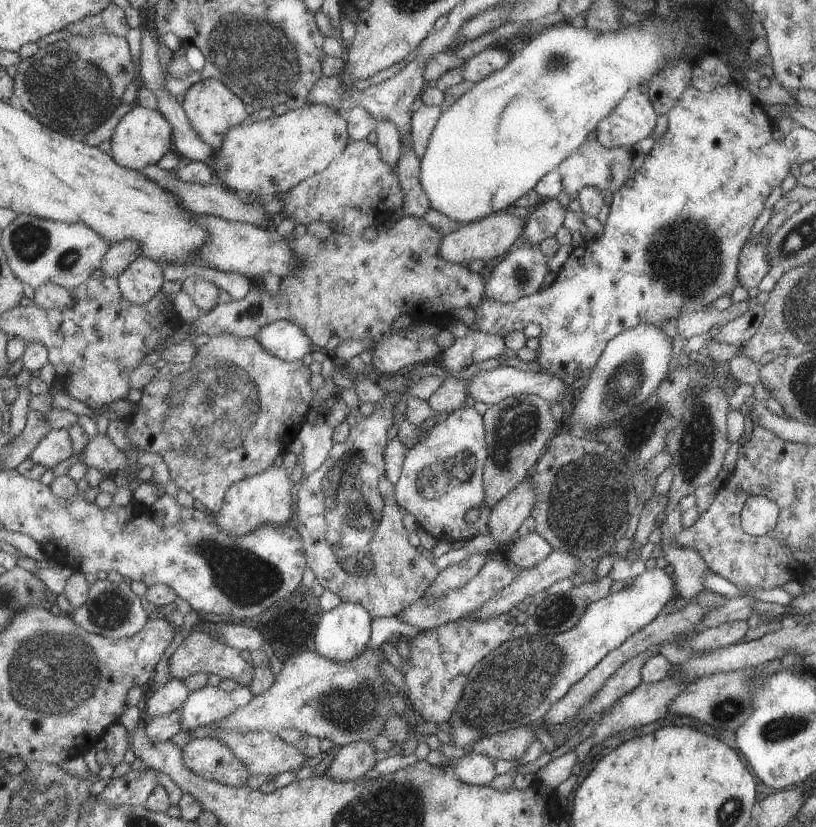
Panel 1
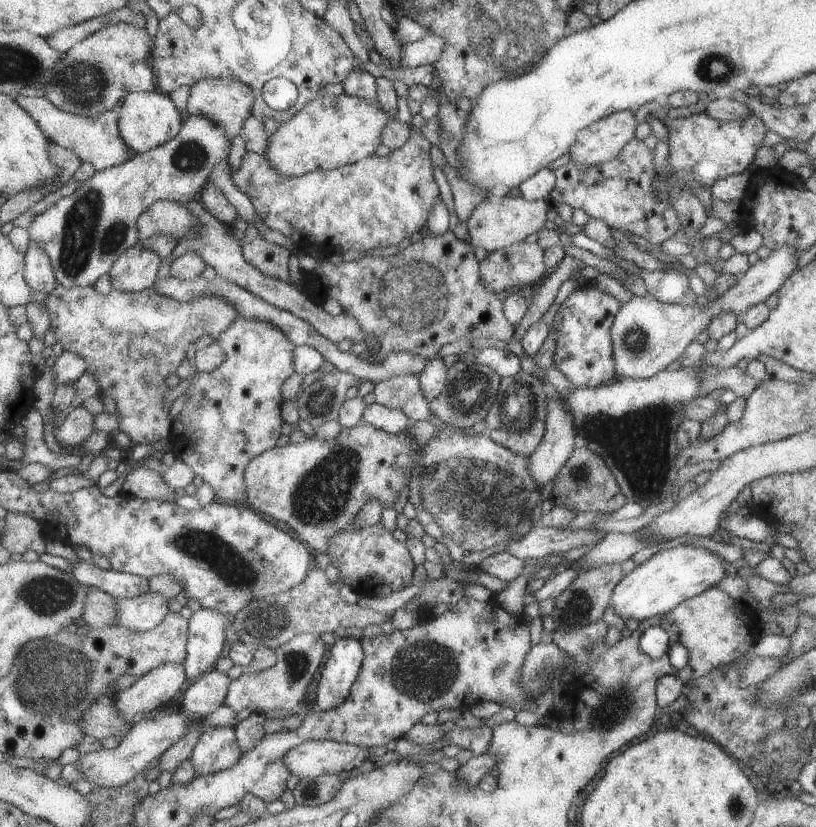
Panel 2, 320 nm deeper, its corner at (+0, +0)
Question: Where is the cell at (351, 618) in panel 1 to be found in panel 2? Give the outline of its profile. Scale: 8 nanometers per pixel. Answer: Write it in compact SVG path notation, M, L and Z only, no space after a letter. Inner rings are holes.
M339 638L329 646L327 660L319 674L314 708L330 711L345 702L362 664L362 644L360 640Z

